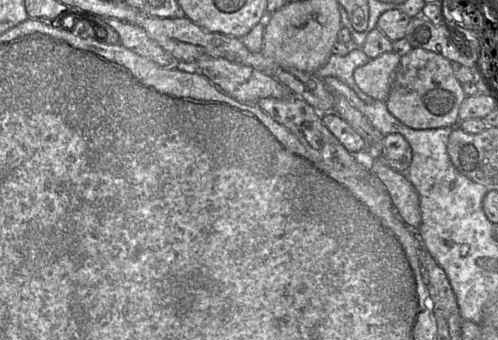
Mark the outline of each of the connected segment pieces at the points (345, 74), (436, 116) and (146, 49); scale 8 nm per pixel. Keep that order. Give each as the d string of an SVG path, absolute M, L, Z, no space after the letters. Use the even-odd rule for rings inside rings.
M355 47L344 56L331 54L327 62L314 74L322 80L329 76L337 77L348 85L361 100L371 103L374 99L365 95L354 80L354 71L358 67L366 65L370 60L361 48Z
M412 48L400 58L386 106L394 117L410 128L440 128L458 122L459 108L465 98L450 60L433 51Z
M93 17L103 27L114 30L119 38L119 44L128 50L154 61L164 68L177 69L180 61L165 52L151 40L146 32L136 24L122 22L117 19L100 19Z

